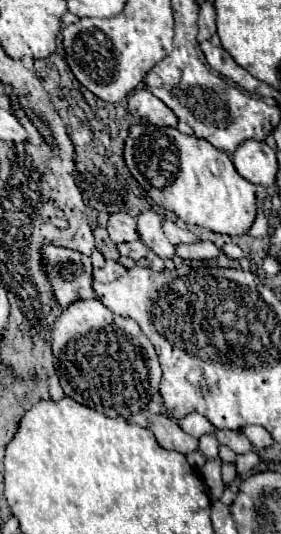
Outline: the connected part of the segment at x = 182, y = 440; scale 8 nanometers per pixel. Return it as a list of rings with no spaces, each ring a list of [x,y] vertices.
[[[140,410],[138,414],[130,416],[128,422],[152,430],[158,444],[166,450],[176,450],[176,452],[182,452],[182,454],[198,450],[198,440],[188,436],[186,432],[182,432],[182,428],[176,424],[174,418],[168,418],[164,414],[154,416],[148,410]]]

